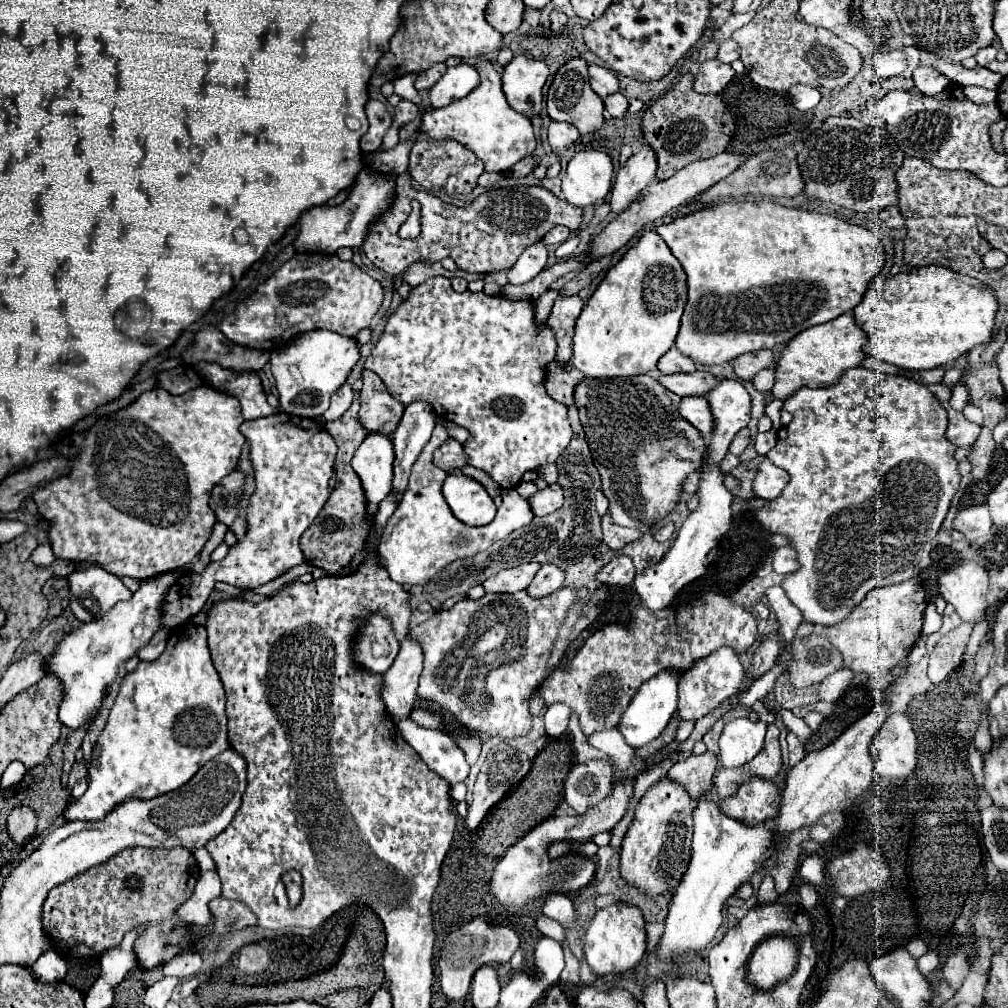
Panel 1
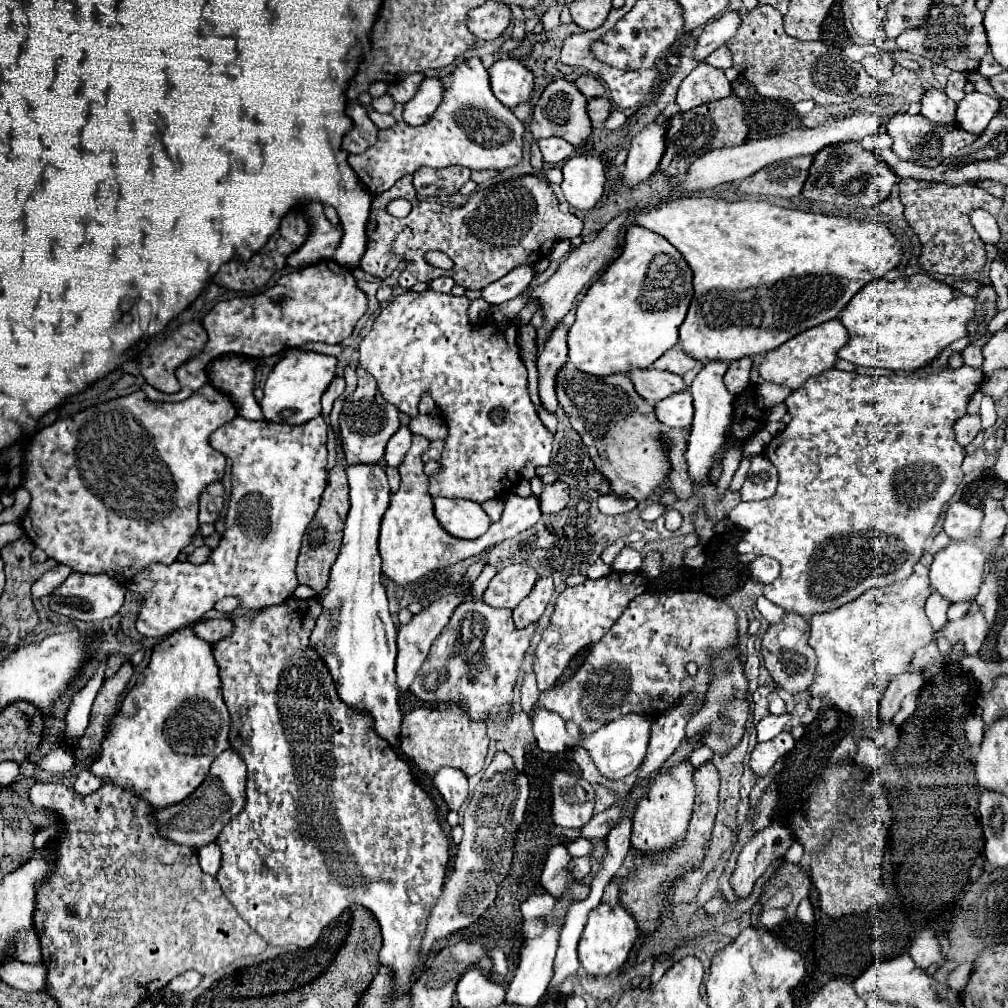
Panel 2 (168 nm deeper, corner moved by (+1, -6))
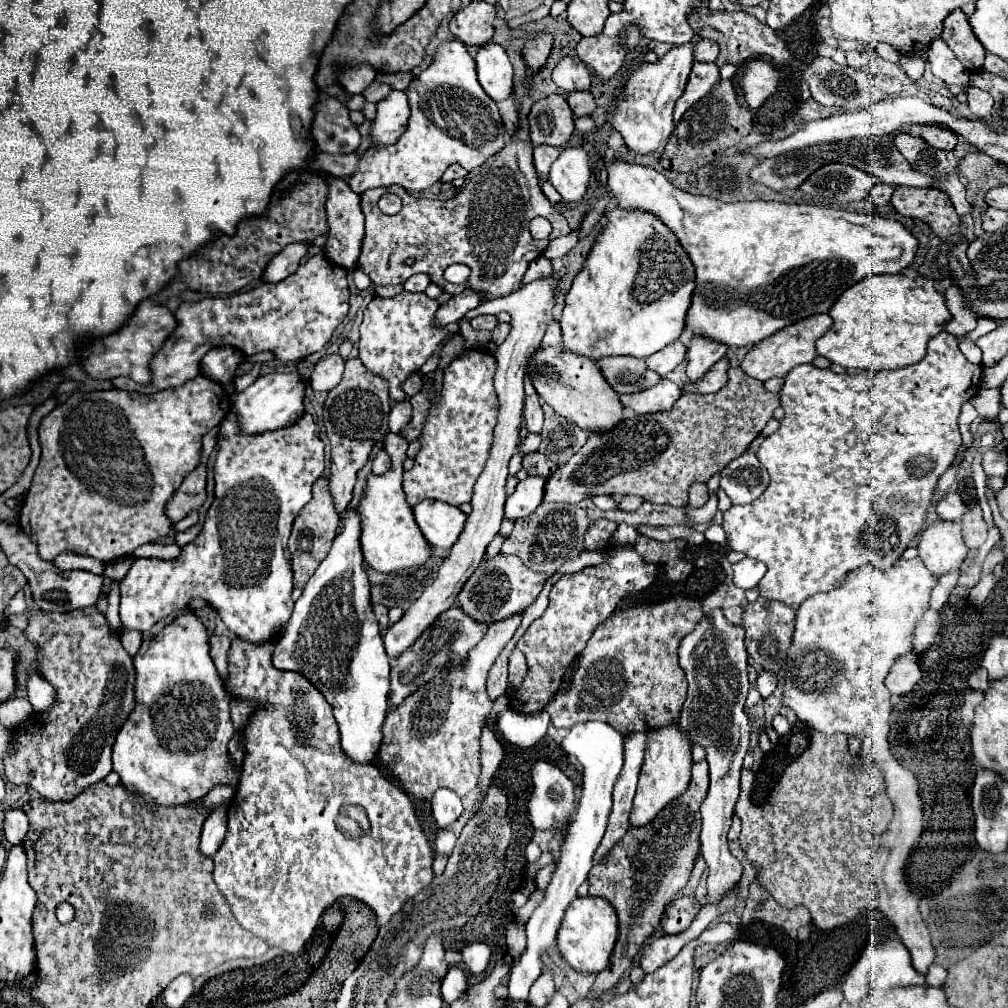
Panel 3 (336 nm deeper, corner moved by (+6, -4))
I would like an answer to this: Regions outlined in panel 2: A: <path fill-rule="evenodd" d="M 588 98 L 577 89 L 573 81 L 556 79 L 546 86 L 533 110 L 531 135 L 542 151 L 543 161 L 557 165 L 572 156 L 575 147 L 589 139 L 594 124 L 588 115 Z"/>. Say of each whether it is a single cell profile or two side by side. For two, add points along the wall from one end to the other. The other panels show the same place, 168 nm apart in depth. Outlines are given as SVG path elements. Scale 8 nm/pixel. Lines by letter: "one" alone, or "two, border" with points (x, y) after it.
A: two, border (535, 140), (554, 135), (561, 136), (574, 147)

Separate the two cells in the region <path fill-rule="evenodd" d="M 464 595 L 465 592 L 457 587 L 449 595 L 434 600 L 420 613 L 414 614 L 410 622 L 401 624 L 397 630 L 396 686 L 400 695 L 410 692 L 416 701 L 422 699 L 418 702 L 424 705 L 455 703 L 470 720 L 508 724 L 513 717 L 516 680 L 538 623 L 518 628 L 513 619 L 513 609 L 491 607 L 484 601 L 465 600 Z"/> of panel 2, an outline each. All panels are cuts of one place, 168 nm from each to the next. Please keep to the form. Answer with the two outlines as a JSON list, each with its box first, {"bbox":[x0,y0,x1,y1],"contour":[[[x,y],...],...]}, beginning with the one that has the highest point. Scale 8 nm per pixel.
[{"bbox":[395,587,465,695],"contour":[[[460,587],[455,588],[449,595],[434,600],[428,607],[424,607],[420,613],[414,614],[410,622],[401,624],[397,630],[395,674],[396,686],[400,695],[409,692],[414,678],[420,671],[420,666],[426,661],[434,640],[444,630],[444,626],[448,624],[450,616],[454,613],[456,607],[465,601],[464,595],[465,592]]]},{"bbox":[409,600,536,724],"contour":[[[465,600],[456,607],[448,624],[434,640],[409,692],[416,701],[422,699],[418,702],[424,705],[455,703],[473,721],[508,724],[513,717],[516,680],[536,627],[536,622],[524,628],[516,627],[513,609]]]}]

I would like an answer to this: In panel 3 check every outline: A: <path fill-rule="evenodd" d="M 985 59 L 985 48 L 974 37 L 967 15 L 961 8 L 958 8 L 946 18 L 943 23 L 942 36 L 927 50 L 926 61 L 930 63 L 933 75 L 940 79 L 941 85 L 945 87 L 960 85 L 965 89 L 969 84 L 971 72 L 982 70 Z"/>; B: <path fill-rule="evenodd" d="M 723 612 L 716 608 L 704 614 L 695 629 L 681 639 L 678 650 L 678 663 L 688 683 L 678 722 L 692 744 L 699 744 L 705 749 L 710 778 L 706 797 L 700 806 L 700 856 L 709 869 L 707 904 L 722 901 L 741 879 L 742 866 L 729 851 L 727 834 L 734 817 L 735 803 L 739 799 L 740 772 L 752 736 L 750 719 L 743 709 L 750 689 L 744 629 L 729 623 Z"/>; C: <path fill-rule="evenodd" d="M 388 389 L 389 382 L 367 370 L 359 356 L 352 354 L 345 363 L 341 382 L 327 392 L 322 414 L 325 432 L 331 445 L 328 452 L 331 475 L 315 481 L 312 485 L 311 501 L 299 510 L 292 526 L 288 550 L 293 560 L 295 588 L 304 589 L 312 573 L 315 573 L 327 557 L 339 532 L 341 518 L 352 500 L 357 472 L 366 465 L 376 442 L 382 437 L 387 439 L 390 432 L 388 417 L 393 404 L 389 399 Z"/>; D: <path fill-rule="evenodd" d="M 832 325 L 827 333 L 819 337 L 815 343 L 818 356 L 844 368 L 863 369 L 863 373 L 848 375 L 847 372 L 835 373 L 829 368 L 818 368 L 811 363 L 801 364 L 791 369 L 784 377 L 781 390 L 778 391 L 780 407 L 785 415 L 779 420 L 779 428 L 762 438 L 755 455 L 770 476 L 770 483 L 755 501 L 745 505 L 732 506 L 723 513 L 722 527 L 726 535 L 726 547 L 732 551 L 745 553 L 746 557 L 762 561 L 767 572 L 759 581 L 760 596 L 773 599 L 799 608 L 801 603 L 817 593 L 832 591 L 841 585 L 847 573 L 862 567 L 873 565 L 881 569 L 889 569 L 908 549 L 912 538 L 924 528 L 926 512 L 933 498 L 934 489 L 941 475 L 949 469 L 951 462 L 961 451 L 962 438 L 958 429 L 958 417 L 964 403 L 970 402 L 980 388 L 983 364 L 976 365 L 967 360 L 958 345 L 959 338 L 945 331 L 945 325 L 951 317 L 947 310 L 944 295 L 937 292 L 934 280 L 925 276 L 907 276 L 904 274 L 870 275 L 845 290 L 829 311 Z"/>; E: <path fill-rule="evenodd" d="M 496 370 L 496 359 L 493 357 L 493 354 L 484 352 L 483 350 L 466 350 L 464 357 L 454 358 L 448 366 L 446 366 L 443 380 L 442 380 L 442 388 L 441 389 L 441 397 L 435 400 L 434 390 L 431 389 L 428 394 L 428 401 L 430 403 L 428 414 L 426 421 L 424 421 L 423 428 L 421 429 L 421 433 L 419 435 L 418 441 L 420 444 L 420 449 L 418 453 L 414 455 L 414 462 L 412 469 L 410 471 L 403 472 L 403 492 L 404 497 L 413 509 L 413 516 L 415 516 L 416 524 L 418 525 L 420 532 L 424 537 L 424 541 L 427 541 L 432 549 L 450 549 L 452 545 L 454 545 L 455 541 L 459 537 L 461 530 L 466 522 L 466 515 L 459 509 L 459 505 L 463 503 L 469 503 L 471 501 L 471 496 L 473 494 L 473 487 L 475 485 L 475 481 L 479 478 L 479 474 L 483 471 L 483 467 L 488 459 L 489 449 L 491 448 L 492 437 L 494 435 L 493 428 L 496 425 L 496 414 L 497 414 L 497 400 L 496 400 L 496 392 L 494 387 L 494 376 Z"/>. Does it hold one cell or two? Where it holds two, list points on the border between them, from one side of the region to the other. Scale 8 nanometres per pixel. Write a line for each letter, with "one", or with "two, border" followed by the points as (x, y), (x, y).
A: two, border (941, 36), (946, 46), (970, 72)
B: one
C: two, border (328, 478), (328, 492), (334, 511), (340, 519)
D: two, border (944, 330), (940, 330), (927, 343), (925, 354), (920, 360), (899, 368), (865, 371)
E: two, border (457, 506), (442, 500), (425, 499), (412, 507)

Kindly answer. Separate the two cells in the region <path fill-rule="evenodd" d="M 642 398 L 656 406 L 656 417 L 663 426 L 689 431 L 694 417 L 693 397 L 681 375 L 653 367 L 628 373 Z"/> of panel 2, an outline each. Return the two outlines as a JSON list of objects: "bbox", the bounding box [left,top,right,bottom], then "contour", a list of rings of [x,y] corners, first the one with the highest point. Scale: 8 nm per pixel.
[{"bbox":[628,367,689,404],"contour":[[[653,367],[629,371],[628,375],[638,394],[647,399],[650,404],[656,404],[670,395],[689,390],[681,375]]]},{"bbox":[656,390,694,431],"contour":[[[689,390],[661,399],[656,406],[656,417],[663,426],[689,431],[694,417],[693,397]]]}]

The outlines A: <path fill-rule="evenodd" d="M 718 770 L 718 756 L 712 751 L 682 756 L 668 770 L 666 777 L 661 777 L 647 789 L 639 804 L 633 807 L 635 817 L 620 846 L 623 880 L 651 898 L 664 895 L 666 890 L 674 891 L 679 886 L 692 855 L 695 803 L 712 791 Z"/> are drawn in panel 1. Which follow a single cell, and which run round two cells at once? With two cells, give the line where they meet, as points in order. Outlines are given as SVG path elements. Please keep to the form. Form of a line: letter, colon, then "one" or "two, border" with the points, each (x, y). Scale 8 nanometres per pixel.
A: two, border (667, 775), (672, 776), (695, 802)

